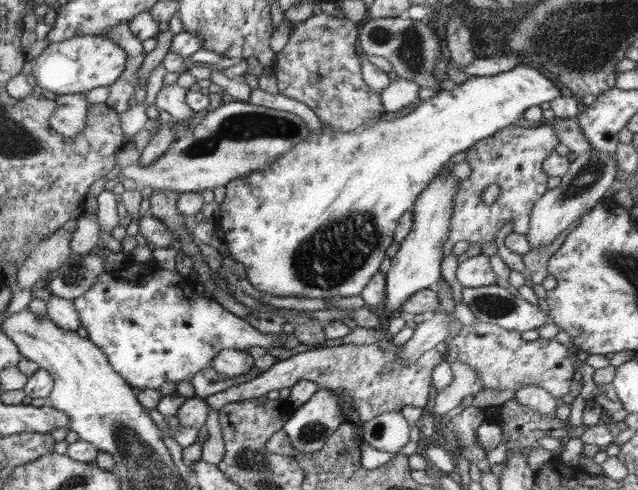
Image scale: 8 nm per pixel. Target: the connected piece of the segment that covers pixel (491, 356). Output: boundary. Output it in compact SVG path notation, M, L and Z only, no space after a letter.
M480 322L464 325L459 333L448 341L450 348L458 348L458 360L478 372L484 389L512 390L524 386L536 386L552 394L557 400L570 393L573 376L577 370L570 359L570 350L556 341L539 337L536 340L524 341L520 333L506 330L501 326Z

